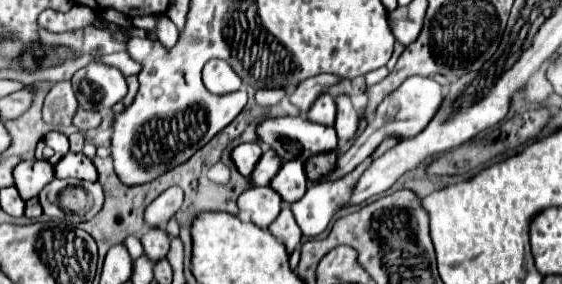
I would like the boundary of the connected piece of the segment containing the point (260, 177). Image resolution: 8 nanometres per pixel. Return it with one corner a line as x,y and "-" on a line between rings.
268,150
262,154
250,180
256,186
266,186
266,184
270,184
270,178
274,178
274,174
278,174
278,166
282,166
282,160
278,158
278,154
274,154
274,150

